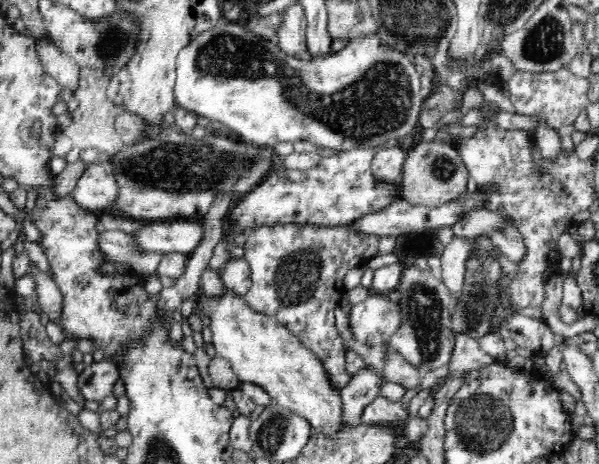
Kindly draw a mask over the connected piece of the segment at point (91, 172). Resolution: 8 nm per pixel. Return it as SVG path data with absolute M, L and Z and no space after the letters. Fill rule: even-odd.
M90 164L88 168L84 166L84 172L77 179L70 195L76 204L98 214L100 210L104 210L104 206L108 206L108 202L112 202L112 194L116 194L116 178L112 178L112 174L109 174L102 164Z

